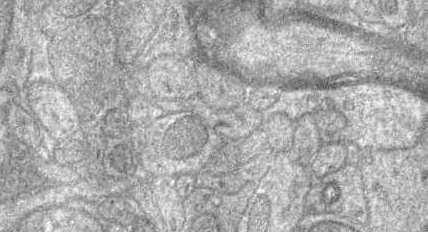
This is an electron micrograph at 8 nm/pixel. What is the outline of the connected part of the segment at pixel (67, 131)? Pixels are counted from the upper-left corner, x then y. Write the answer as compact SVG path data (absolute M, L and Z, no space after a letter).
M55 83L28 85L29 103L38 128L45 128L56 140L79 134L80 120L68 94Z

